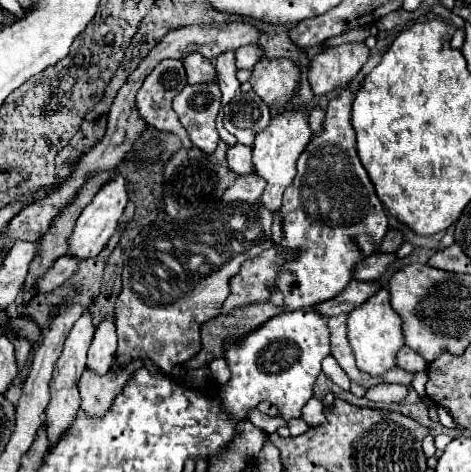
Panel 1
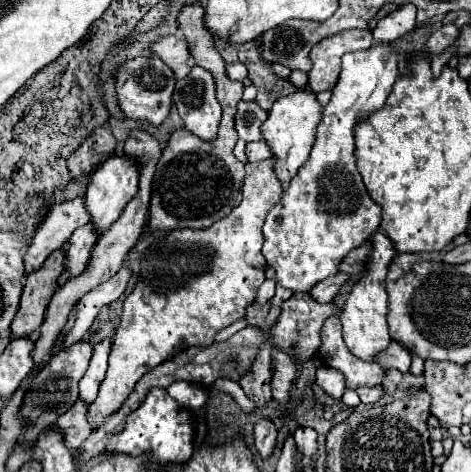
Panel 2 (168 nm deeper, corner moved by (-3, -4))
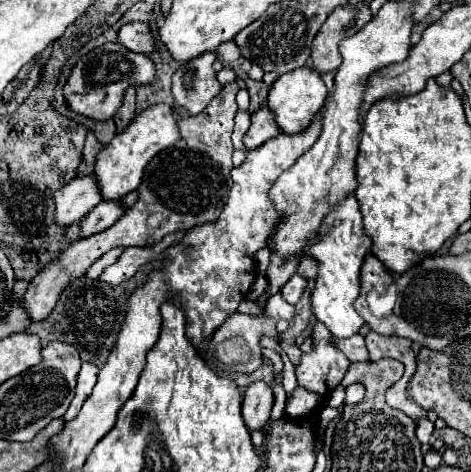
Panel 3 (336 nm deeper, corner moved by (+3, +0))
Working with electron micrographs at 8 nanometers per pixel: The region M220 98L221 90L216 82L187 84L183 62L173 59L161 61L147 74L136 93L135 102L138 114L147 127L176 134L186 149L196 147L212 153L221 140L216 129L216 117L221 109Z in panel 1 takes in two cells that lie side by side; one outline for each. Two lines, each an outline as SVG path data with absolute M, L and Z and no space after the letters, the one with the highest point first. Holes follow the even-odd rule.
M181 59L161 61L144 78L144 83L142 83L141 88L136 93L135 102L138 114L140 114L140 118L144 120L147 127L176 134L181 139L182 147L190 149L190 147L193 147L190 137L178 121L178 115L173 110L173 99L184 86L187 86L187 80Z
M204 82L198 85L187 84L173 99L173 110L178 121L188 133L193 147L212 153L218 147L221 138L216 129L216 117L221 109L221 90L216 82Z

